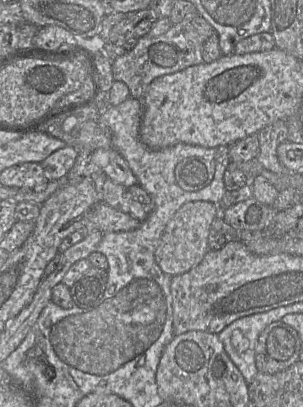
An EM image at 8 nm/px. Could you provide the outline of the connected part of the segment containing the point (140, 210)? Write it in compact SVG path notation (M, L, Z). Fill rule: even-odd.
M103 171L93 174L100 202L144 221L154 209L151 196L139 185L125 186L113 182Z

